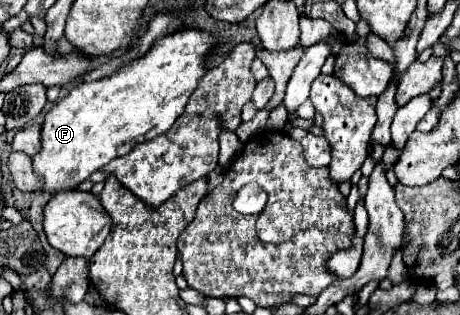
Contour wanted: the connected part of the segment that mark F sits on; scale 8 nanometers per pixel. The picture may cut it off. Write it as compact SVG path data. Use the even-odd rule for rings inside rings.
M173 32L157 40L143 58L125 64L119 72L115 72L115 76L95 82L81 82L63 100L55 102L55 106L45 114L41 128L41 150L31 158L33 172L43 182L41 192L57 194L61 190L75 190L81 182L89 180L93 172L109 164L113 158L129 154L135 144L167 132L179 118L179 114L183 114L187 98L195 90L199 78L207 72L205 54L213 44L215 40L207 32Z

